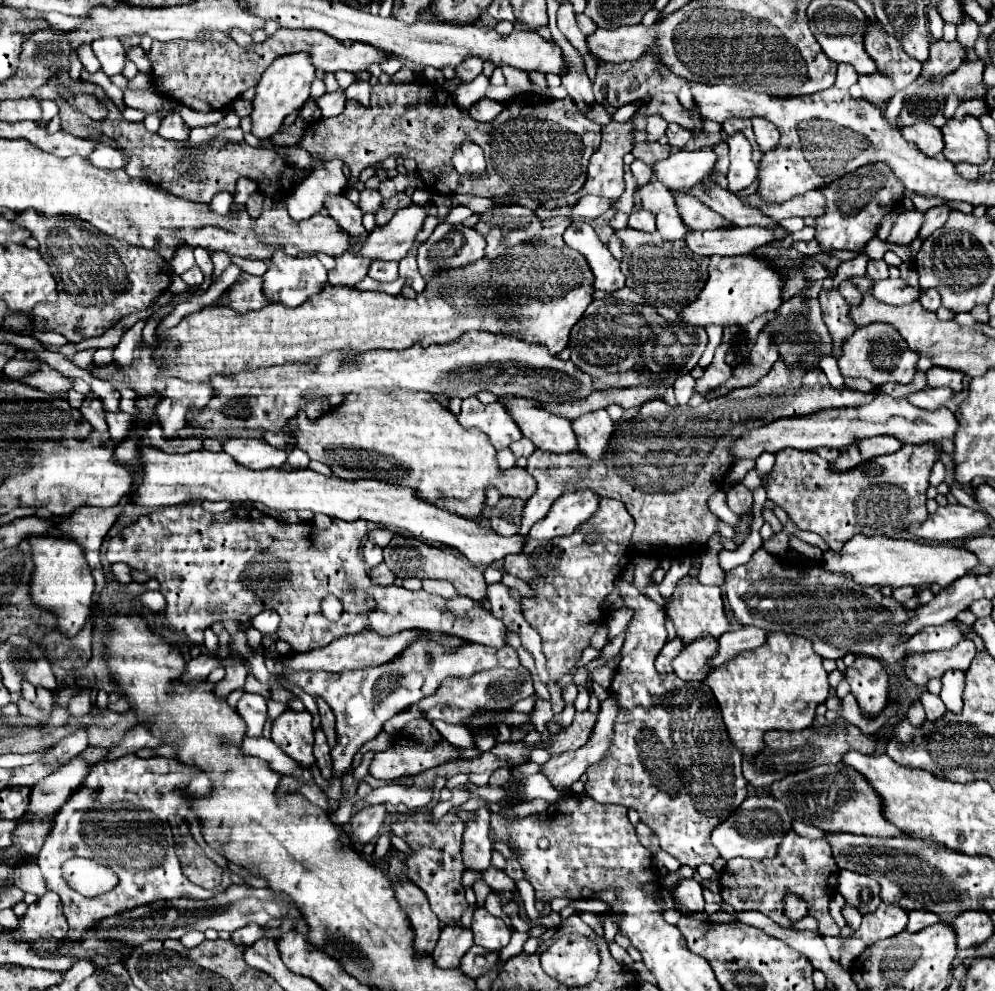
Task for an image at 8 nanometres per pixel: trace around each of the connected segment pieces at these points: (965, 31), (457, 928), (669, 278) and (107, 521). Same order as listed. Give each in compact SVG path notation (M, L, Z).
M964 17L964 23L958 25L958 41L966 47L968 59L976 59L974 55L976 37L978 37L978 23L974 23L970 17Z
M452 921L450 925L442 927L440 939L436 949L432 951L432 957L438 967L452 969L460 965L460 959L466 955L466 951L474 945L470 927L464 927L460 921Z
M626 227L624 231L618 231L618 237L624 241L620 267L626 275L626 287L642 295L648 305L668 305L680 311L690 301L698 299L698 293L702 291L702 285L706 285L708 277L708 257L690 253L684 241L662 239L658 231L642 233Z
M122 505L110 507L110 509L80 507L66 521L56 525L66 537L74 539L84 549L84 555L96 579L96 597L100 595L100 589L106 585L102 565L100 565L100 545L106 533L110 531L110 527L116 523L122 509L124 509Z

